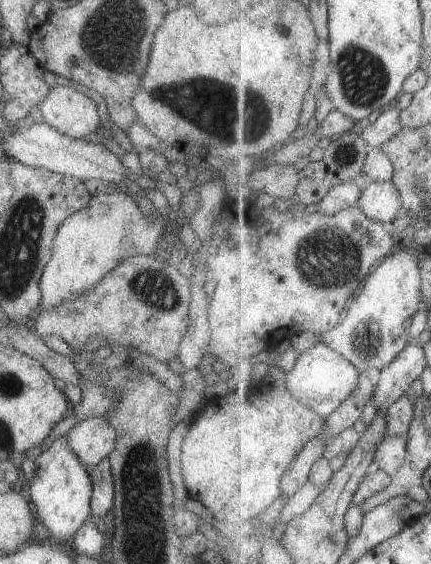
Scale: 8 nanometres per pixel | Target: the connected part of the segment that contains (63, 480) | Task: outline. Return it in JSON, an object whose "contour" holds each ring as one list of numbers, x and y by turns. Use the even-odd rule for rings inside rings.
{"contour":[[67,434,52,441,46,450,40,452,33,460,35,476,32,483,23,484,22,491,32,506,37,508,40,522,51,533,51,542,54,545,68,547,75,532,87,521,89,516,89,500,92,492,92,483,88,469,80,459,69,449]]}

